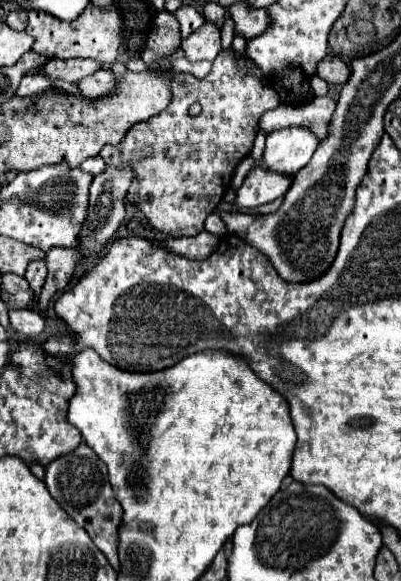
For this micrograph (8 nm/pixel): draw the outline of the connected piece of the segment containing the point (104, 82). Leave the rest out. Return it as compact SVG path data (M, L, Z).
M98 69L96 73L82 79L82 83L78 83L78 89L90 99L104 99L114 93L116 77L110 69Z

